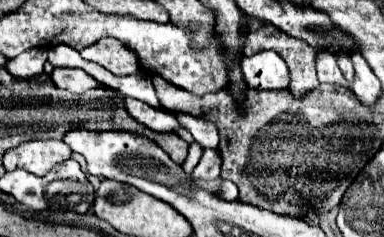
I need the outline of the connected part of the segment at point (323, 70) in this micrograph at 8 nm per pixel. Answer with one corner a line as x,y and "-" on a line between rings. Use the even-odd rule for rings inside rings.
317,52
317,74
321,84
343,84
343,88
349,88
349,82
343,78
333,54

